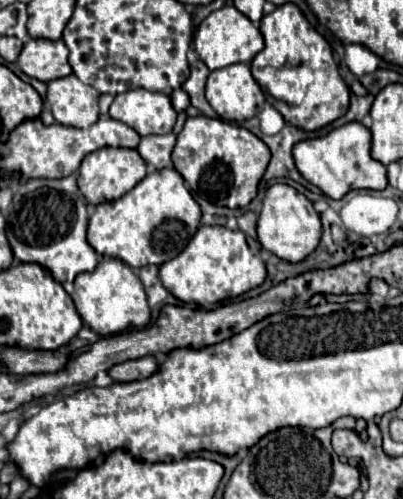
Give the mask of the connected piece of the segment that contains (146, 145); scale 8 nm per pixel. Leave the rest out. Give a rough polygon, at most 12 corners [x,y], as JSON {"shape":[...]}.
{"shape":[[147,135],[137,147],[153,169],[171,167],[175,135]]}

